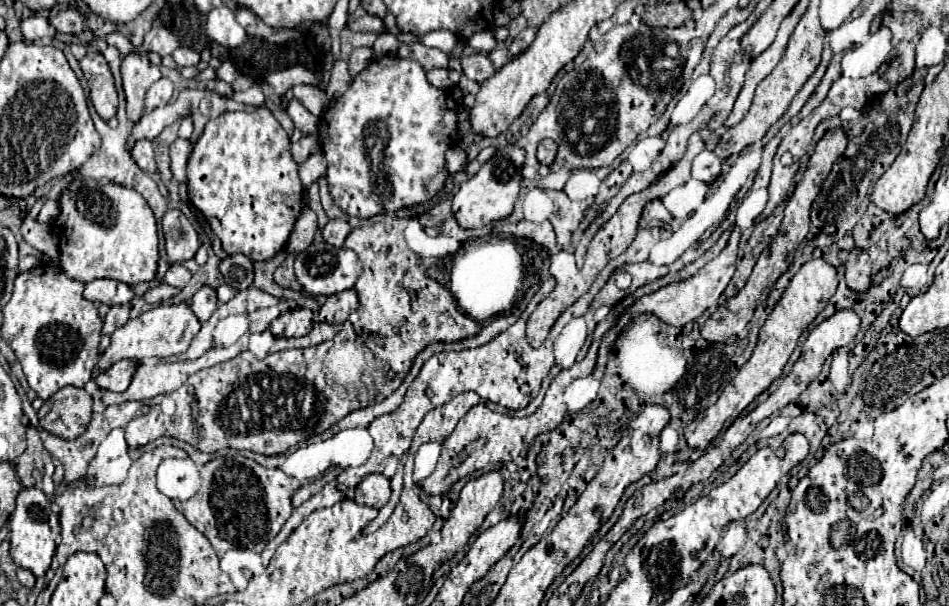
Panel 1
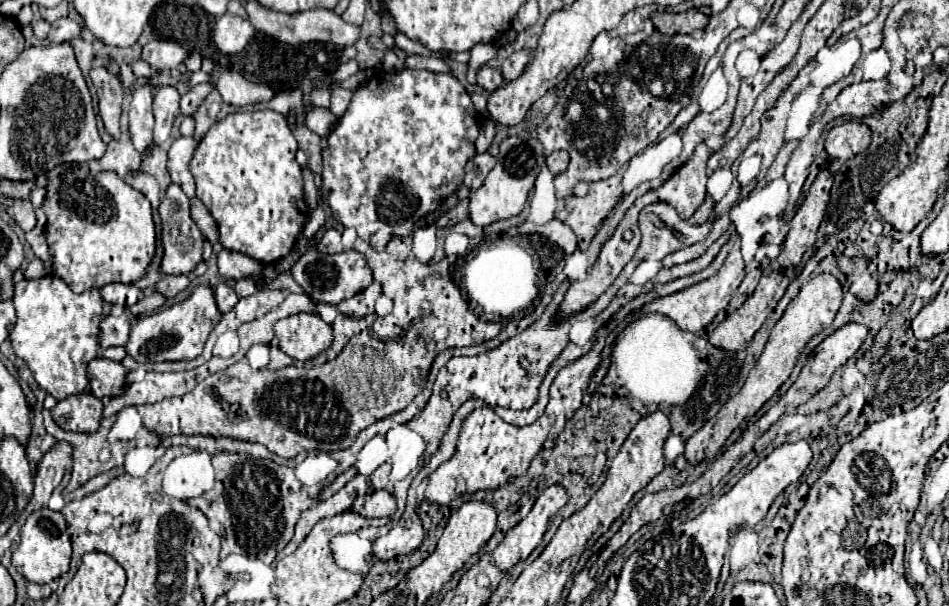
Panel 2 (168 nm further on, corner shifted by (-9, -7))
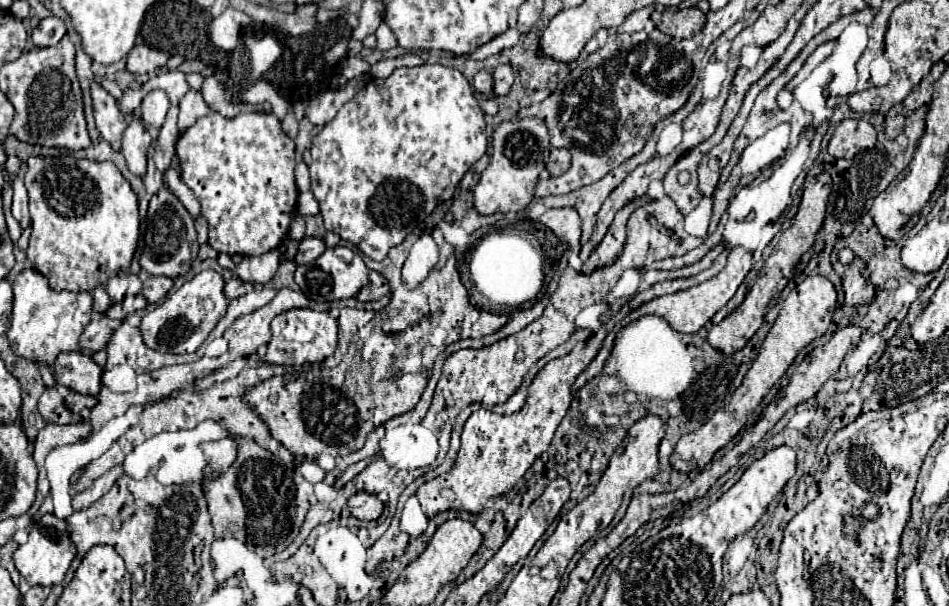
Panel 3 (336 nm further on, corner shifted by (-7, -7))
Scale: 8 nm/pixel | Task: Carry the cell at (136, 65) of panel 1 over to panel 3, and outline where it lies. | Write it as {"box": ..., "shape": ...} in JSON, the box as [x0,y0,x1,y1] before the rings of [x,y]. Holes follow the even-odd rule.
{"box":[120,119,150,177],"shape":[[[132,119],[128,129],[124,131],[122,149],[120,149],[130,173],[134,173],[138,177],[146,175],[146,151],[148,151],[148,147],[150,147],[150,133],[146,131],[146,127],[140,119]]]}

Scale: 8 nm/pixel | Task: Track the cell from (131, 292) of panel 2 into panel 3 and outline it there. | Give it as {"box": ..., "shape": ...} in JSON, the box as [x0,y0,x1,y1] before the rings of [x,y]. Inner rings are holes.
{"box":[106,275,142,301],"shape":[[[116,275],[108,285],[106,291],[110,295],[112,301],[122,301],[126,295],[136,295],[142,291],[142,281],[138,279],[138,275]]]}

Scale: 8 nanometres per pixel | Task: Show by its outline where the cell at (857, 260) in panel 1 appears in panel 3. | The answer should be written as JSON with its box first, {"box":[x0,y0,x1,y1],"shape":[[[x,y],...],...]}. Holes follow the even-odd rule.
{"box":[832,253,874,307],"shape":[[[834,253],[832,265],[834,271],[842,277],[842,287],[848,305],[860,307],[860,305],[868,305],[874,299],[874,285],[870,283],[866,275],[866,263],[860,257],[856,257],[850,265],[842,265]]]}

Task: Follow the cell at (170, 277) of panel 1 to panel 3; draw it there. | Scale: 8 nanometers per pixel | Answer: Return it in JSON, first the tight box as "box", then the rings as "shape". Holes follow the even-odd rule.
{"box":[142,275,172,303],"shape":[[[148,275],[144,279],[144,289],[142,289],[142,297],[148,301],[148,303],[158,303],[172,287],[172,279],[168,277],[154,277],[154,275]]]}

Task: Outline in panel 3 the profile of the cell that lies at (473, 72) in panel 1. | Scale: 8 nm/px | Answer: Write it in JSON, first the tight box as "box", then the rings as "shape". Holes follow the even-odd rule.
{"box":[474,71,494,97],"shape":[[[486,71],[476,73],[476,77],[474,77],[474,89],[482,97],[492,97],[492,85],[494,85],[494,81],[492,81],[492,75],[490,73],[486,73]]]}

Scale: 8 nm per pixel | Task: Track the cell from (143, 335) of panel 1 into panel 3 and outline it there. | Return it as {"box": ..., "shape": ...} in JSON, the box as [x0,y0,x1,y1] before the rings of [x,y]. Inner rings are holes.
{"box":[140,269,230,353],"shape":[[[204,269],[186,281],[164,303],[142,317],[140,329],[144,343],[162,353],[194,353],[216,327],[216,323],[226,315],[230,299],[224,295],[224,283],[224,277],[214,269]]]}

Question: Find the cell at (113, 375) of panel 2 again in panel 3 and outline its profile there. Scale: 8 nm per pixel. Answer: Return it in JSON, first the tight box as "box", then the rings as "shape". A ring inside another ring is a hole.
{"box":[54,351,102,395],"shape":[[[80,351],[60,353],[54,361],[54,381],[68,389],[84,395],[98,395],[102,369],[92,361],[90,355]]]}

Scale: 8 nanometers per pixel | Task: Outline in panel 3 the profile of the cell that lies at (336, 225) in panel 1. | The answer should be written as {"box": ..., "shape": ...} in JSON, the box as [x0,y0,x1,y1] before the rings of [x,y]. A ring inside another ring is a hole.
{"box":[294,237,326,265],"shape":[[[304,237],[300,241],[300,249],[294,257],[294,263],[296,265],[304,265],[304,263],[310,263],[314,261],[322,251],[326,249],[326,245],[322,243],[322,239],[316,239],[316,237]]]}

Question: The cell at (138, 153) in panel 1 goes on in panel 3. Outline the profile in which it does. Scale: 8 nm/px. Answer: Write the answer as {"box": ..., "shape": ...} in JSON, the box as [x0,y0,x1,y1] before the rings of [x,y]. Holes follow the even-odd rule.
{"box":[142,89,170,129],"shape":[[[160,89],[150,91],[144,99],[142,99],[142,121],[146,127],[156,127],[160,129],[164,125],[164,119],[170,108],[170,101],[168,95]]]}

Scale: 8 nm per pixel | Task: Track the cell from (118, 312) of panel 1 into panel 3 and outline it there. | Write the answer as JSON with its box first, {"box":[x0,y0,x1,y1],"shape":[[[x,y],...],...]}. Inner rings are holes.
{"box":[78,317,112,353],"shape":[[[102,317],[100,321],[92,319],[90,325],[84,329],[80,341],[78,341],[80,349],[90,349],[92,353],[96,353],[96,351],[106,347],[110,335],[112,335],[112,329],[108,325],[108,317]]]}

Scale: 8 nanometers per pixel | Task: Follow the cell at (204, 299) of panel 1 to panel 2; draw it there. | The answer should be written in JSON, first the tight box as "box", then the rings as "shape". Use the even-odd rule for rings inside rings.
{"box":[214,283,238,315],"shape":[[[226,283],[216,285],[216,289],[214,289],[214,297],[216,297],[216,305],[218,305],[218,309],[220,309],[222,315],[228,313],[228,311],[238,303],[238,297],[236,297],[234,289],[228,287]]]}

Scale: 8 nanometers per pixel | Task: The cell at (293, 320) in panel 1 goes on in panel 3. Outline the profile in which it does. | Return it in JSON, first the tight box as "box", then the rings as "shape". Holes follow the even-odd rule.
{"box":[260,309,338,365],"shape":[[[290,309],[272,319],[272,341],[268,343],[264,355],[260,357],[270,365],[304,365],[320,363],[334,355],[338,345],[338,321],[330,313],[314,309]]]}

